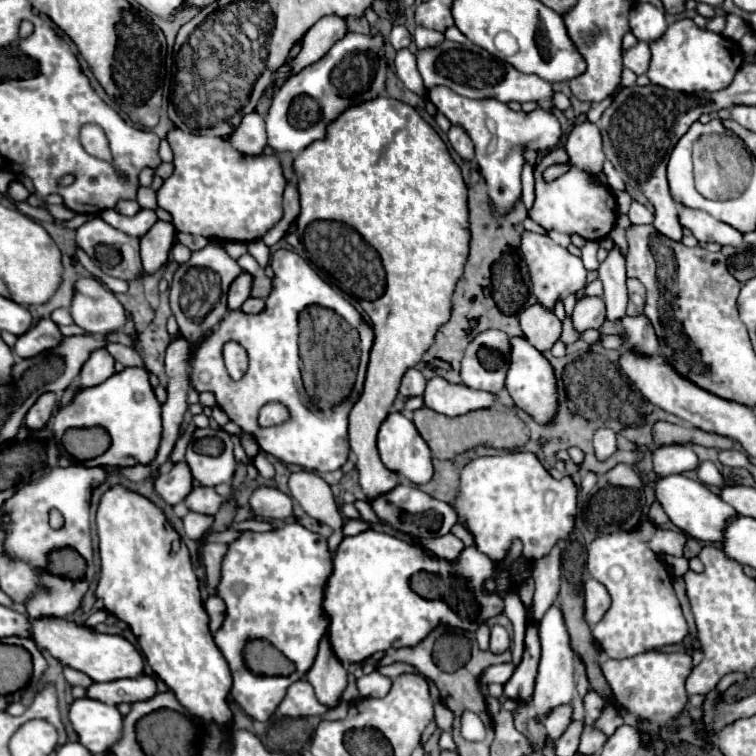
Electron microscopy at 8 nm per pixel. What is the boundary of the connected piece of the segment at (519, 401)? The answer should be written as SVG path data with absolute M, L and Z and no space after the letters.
M510 337L510 361L508 361L508 373L506 373L506 389L512 395L514 403L530 413L538 423L552 421L556 407L558 407L558 395L556 395L556 379L552 373L550 363L544 359L542 353L538 353L526 339L522 337Z

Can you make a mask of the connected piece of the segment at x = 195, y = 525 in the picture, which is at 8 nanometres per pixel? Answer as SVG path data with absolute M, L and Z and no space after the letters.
M188 513L184 519L184 531L190 539L194 541L200 541L202 535L212 527L212 517L206 517L206 515L200 515L200 513Z

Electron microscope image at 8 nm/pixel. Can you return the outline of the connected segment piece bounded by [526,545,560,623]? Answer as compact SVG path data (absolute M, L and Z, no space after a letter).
M554 547L554 553L546 557L546 561L538 561L532 569L532 579L534 579L534 597L532 605L526 609L526 619L528 623L538 623L546 609L556 601L558 595L558 585L560 585L560 547Z

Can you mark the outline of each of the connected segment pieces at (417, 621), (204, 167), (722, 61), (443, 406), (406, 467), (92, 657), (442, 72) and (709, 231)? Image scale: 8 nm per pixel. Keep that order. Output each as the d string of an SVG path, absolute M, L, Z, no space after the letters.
M374 529L362 531L354 537L344 537L340 547L334 553L334 569L330 579L326 581L326 589L324 589L324 601L322 601L322 613L328 617L328 639L330 639L330 647L334 651L334 655L342 661L342 663L362 663L368 657L372 657L376 651L386 651L390 647L410 647L420 643L426 633L430 633L430 629L434 629L436 625L441 623L455 629L462 629L468 632L475 632L477 625L475 623L466 622L452 611L450 606L444 601L431 601L418 597L412 589L410 589L410 575L419 571L438 572L443 577L455 576L465 579L467 587L472 594L473 600L479 606L487 606L487 612L495 612L496 615L504 611L504 600L498 595L485 595L482 587L486 579L495 578L501 571L509 571L512 568L513 561L522 555L522 543L516 539L513 542L513 548L510 555L500 563L494 565L484 553L478 553L478 549L474 547L466 547L460 555L458 561L446 561L444 559L432 559L428 555L424 555L418 547L408 545L406 541L388 535L388 533L378 533Z
M172 129L168 143L174 151L174 173L156 191L156 197L158 207L172 215L180 233L250 243L264 237L280 221L286 181L276 157L246 157L232 149L226 139L190 135L182 129Z
M680 19L672 23L660 39L650 43L650 51L652 59L646 71L650 83L682 93L726 89L744 61L736 41L730 41L712 31L704 31L696 27L692 19Z
M434 377L426 383L422 399L424 399L424 407L434 409L448 417L492 407L496 403L492 393L474 391L466 385L452 385L442 377Z
M392 411L380 425L380 431L378 431L378 451L380 451L380 459L382 463L394 471L394 473L400 473L404 477L408 477L412 483L420 485L420 483L426 483L432 479L432 461L430 461L430 449L426 445L426 441L420 437L420 433L416 431L414 423L398 413L398 411Z
M38 617L30 621L30 637L40 649L46 649L62 665L78 669L98 683L116 681L122 677L138 677L144 669L142 655L134 649L130 641L120 635L98 633L88 625L66 621L60 617Z
M444 41L438 47L418 51L416 57L418 57L418 71L424 79L426 89L430 89L434 85L446 85L452 91L456 91L458 95L464 95L470 99L498 99L502 103L534 101L544 111L550 111L554 107L552 105L554 89L548 81L544 81L538 75L520 73L512 65L500 61L498 57L494 57L492 53L488 53L486 49L482 49L474 43L460 45L460 43Z
M684 207L680 211L680 221L682 221L682 227L688 227L700 243L714 241L714 243L730 245L730 247L744 245L744 235L738 229L734 229L728 223L710 219L708 213L702 213L698 209Z

